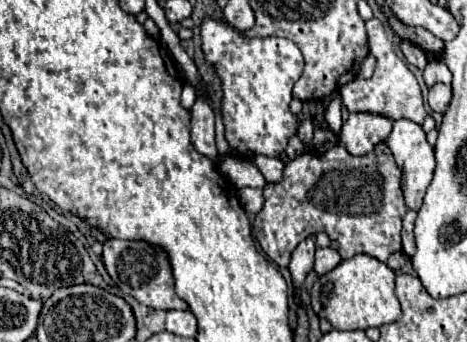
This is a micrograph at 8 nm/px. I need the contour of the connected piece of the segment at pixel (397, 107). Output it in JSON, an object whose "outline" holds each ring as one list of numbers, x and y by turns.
{"outline":[[378,19,366,21,366,31,369,52,378,59,378,65,376,65,376,71,370,79,350,81,340,89,342,105,350,113,372,113,372,115,388,117,392,121,408,119,408,121,414,121,414,123,422,125,422,121,426,117,426,111,424,111,424,101,422,101,422,93,420,93,416,77,410,73,406,63,392,51,386,29]]}

